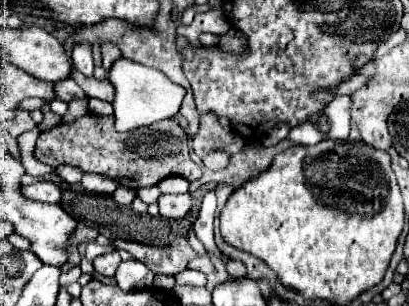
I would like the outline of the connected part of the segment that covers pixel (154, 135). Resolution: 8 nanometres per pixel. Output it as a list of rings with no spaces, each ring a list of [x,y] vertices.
[[[85,113],[83,117],[79,117],[73,123],[61,123],[61,125],[51,127],[49,131],[43,131],[37,139],[35,157],[41,159],[43,163],[47,163],[49,167],[59,167],[59,165],[67,163],[67,165],[73,165],[73,167],[81,169],[83,173],[97,173],[97,175],[103,175],[103,177],[109,177],[109,179],[117,181],[123,187],[141,189],[141,187],[151,187],[151,185],[159,183],[161,179],[169,177],[169,175],[181,175],[181,161],[175,163],[175,159],[189,157],[189,155],[181,155],[181,153],[173,151],[171,145],[167,143],[167,137],[185,137],[183,129],[173,119],[159,121],[157,125],[149,125],[145,129],[133,129],[129,133],[117,133],[115,127],[113,127],[113,115]]]

